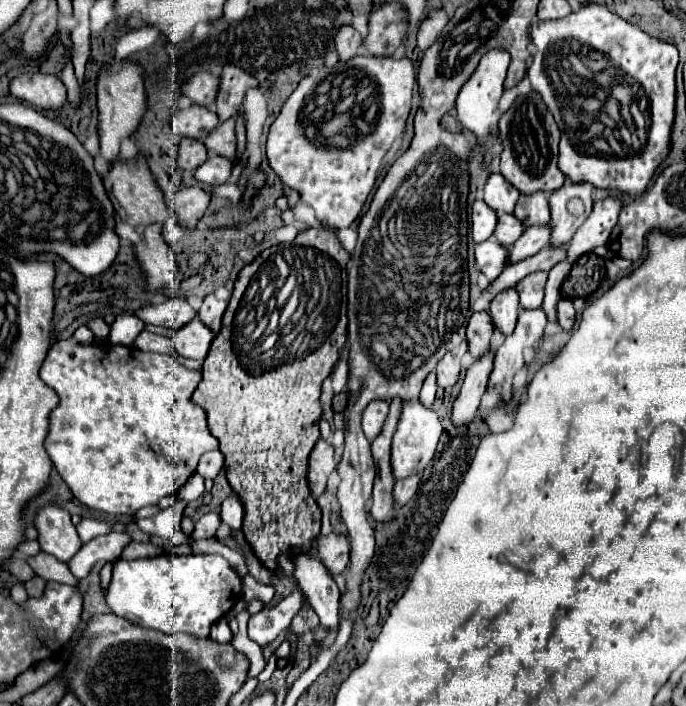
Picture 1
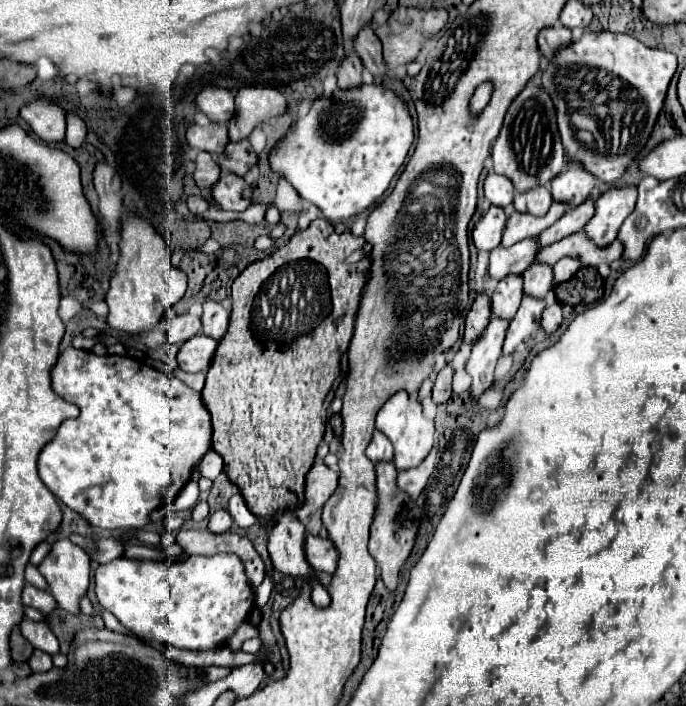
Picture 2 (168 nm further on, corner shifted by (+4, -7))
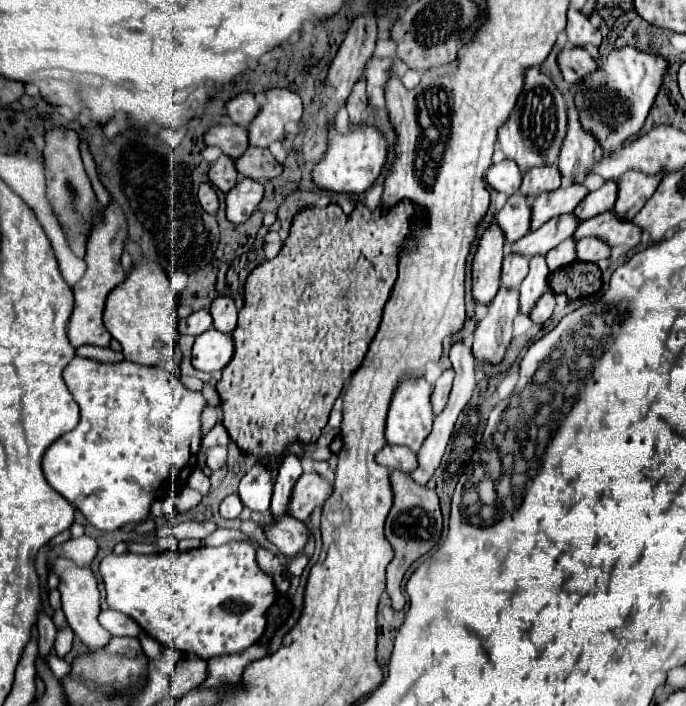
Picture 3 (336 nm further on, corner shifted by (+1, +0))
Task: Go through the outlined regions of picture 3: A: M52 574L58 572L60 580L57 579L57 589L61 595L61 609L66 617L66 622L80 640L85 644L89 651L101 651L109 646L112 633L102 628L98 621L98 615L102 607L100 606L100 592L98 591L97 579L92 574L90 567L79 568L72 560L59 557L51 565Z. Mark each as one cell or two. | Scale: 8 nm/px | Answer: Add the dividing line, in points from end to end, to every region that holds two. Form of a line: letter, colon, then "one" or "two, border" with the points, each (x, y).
A: one

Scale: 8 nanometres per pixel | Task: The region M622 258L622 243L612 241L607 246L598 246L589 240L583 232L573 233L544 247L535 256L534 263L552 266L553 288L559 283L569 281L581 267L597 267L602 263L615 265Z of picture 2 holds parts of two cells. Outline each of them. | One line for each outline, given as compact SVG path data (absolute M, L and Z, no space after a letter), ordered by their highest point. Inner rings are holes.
M583 232L573 233L540 250L534 263L553 266L564 258L577 259L581 267L597 267L602 263L613 266L613 261L617 264L622 258L622 243L616 238L607 246L598 246Z
M564 258L557 261L552 266L553 269L553 288L559 286L559 283L569 281L575 275L576 271L581 268L581 263L577 259Z

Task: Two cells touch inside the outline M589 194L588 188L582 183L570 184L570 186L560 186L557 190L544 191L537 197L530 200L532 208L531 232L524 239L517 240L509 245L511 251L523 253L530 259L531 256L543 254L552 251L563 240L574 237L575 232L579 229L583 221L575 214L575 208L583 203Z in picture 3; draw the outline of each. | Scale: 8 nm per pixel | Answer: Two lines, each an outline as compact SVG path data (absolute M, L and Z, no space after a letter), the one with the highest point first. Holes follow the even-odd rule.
M582 183L560 186L557 190L544 191L530 200L532 208L531 231L538 230L551 218L563 214L575 213L575 208L583 203L589 194L588 188Z
M575 213L563 214L551 218L547 224L543 224L538 230L529 232L524 239L517 240L509 245L511 251L523 253L530 259L531 256L552 251L563 240L574 237L583 221Z

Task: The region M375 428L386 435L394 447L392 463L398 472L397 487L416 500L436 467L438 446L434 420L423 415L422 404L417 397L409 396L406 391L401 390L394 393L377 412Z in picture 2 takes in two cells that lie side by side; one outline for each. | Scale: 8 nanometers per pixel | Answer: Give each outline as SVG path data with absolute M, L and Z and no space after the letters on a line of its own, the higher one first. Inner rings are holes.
M401 390L394 393L381 410L377 412L375 428L389 438L394 447L392 463L397 472L412 469L421 465L431 450L437 445L437 434L434 420L427 419L423 415L422 404L417 397L409 396Z
M434 446L431 450L431 454L427 455L425 461L418 465L418 467L412 467L412 469L398 472L396 485L409 495L410 498L416 500L419 498L420 494L424 491L429 478L433 474L436 467L438 455L438 446Z

